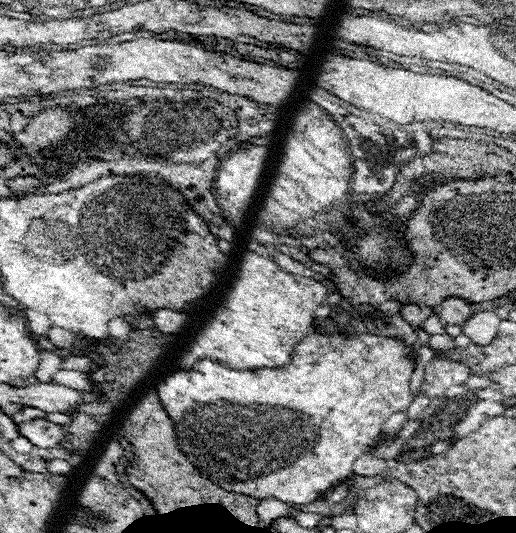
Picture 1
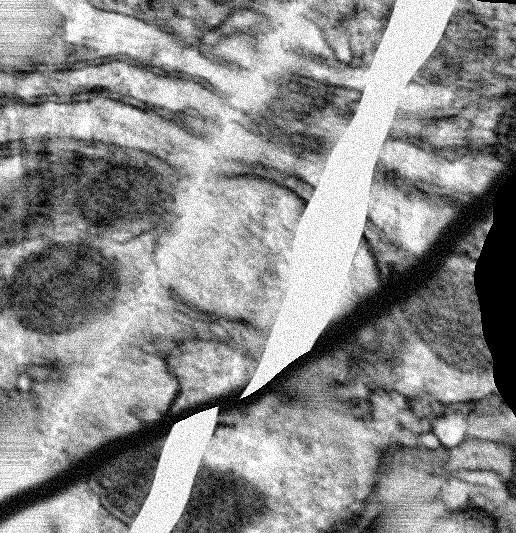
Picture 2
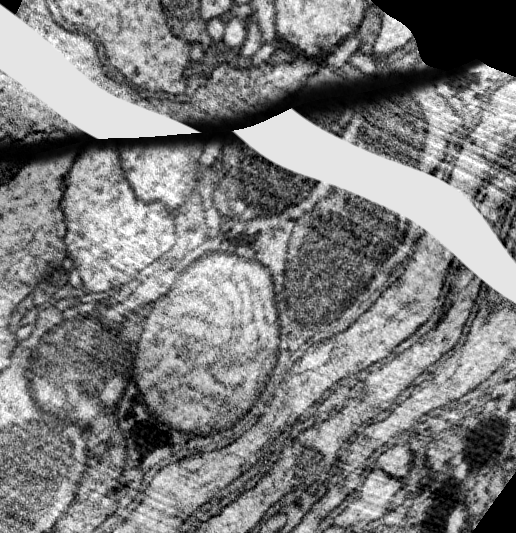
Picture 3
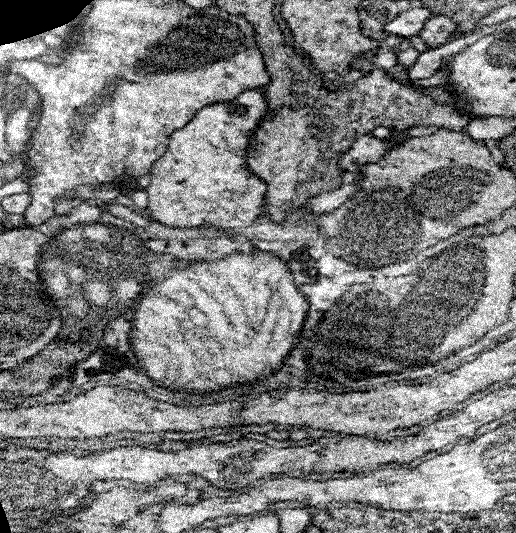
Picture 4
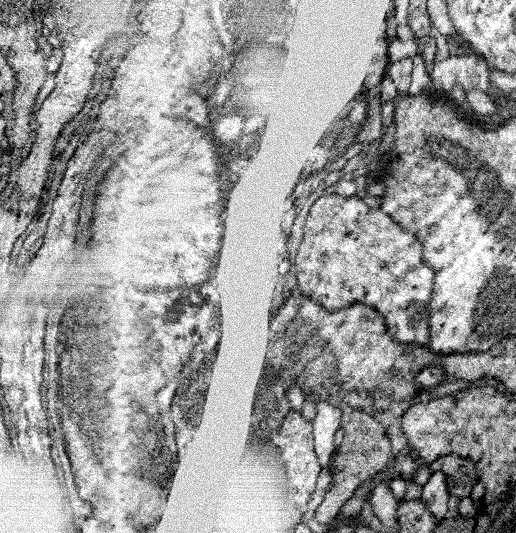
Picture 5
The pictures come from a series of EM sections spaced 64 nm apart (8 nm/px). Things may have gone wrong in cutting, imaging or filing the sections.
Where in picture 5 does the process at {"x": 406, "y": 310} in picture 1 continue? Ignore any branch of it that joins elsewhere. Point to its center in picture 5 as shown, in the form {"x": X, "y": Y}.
{"x": 505, "y": 238}

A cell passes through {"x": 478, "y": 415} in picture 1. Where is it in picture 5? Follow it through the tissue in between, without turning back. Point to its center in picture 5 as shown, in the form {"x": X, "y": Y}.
{"x": 473, "y": 71}

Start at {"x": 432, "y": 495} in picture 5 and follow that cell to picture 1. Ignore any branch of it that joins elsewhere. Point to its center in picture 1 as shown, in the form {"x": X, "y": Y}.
{"x": 43, "y": 433}

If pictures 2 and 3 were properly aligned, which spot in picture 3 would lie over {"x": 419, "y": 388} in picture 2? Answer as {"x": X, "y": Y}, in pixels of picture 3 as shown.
{"x": 0, "y": 389}

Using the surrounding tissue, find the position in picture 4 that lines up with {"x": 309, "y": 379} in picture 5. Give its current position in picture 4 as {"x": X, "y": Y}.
{"x": 336, "y": 183}

